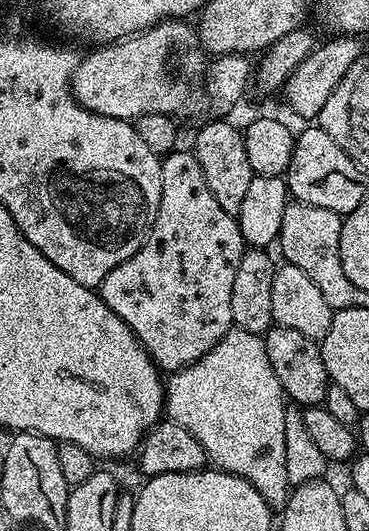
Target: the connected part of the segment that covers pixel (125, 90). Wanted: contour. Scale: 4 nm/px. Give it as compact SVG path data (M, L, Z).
M162 19L152 27L140 31L136 35L130 35L126 39L117 39L115 43L105 43L92 49L92 52L81 58L78 66L72 70L72 95L76 98L77 103L88 111L94 112L95 115L105 115L106 117L114 117L125 121L135 121L138 117L142 117L146 113L162 113L173 117L180 117L180 114L187 109L192 103L192 82L199 80L202 75L202 63L200 67L200 55L202 56L200 46L200 36L194 30L193 24L184 19Z

